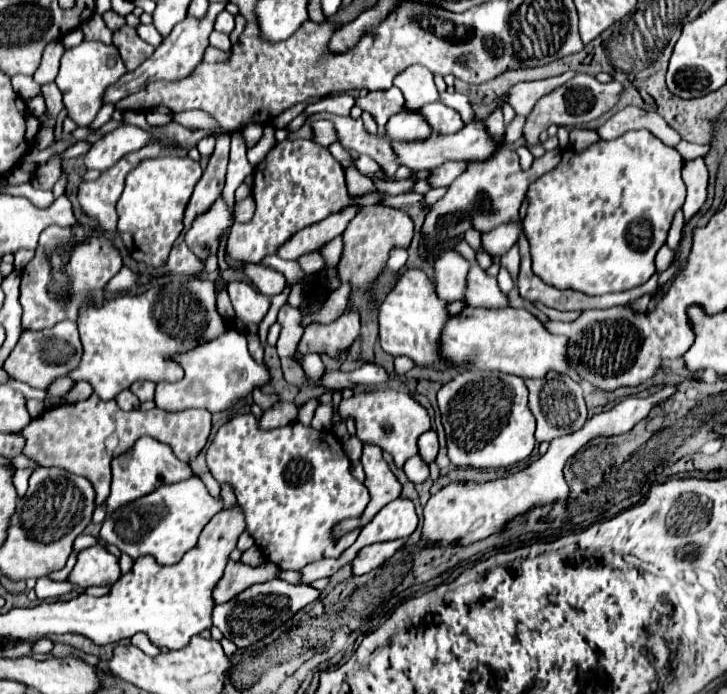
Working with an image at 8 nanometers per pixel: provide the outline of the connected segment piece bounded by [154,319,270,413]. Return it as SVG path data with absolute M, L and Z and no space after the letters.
M240 319L232 321L232 329L228 329L228 333L222 333L212 341L204 341L204 345L196 345L196 349L176 355L174 361L184 369L184 379L176 383L158 383L154 395L156 407L166 411L182 411L188 407L208 409L210 413L226 411L238 399L244 399L248 393L252 393L254 385L264 385L270 379L268 367L256 363L248 353L244 323Z

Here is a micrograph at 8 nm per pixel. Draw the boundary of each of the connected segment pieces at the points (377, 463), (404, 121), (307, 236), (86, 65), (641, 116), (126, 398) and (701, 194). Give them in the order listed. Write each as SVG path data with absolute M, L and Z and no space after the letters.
M364 445L364 453L362 453L362 465L364 465L364 473L366 473L366 489L370 491L370 503L366 505L364 513L360 519L354 521L344 521L342 527L348 529L362 529L366 523L372 521L372 517L390 501L400 497L402 485L398 483L398 479L394 477L394 473L388 469L382 451L374 445Z
M416 111L396 113L386 123L386 135L396 141L422 141L430 133L430 125Z
M350 207L350 209L344 209L340 213L334 213L330 217L326 217L324 221L316 223L316 225L310 225L302 231L298 231L292 239L288 239L280 249L278 249L278 255L282 259L298 259L302 257L304 253L310 253L310 251L318 251L324 243L328 243L330 239L334 239L336 235L342 233L342 229L354 219L356 215L356 207Z
M84 40L80 45L68 49L62 57L60 73L56 77L56 85L64 95L64 107L68 109L68 117L74 119L80 127L88 127L102 107L104 91L126 72L126 67L114 45Z
M626 107L620 113L612 115L612 119L608 119L602 127L596 129L598 137L602 141L610 141L616 137L622 137L622 133L628 133L632 129L648 129L652 135L656 135L660 141L664 141L664 145L676 147L680 143L680 135L664 121L664 117L660 117L654 111L648 109L640 109L640 107Z
M129 390L122 391L115 398L120 409L130 411L140 406L139 399Z
M696 157L692 161L684 163L682 169L682 179L686 183L686 201L684 201L685 222L702 207L706 201L706 187L708 187L708 169L704 165L702 157Z

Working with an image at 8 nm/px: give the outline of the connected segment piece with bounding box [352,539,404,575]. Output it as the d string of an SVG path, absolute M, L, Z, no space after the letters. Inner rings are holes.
M402 539L396 541L384 541L384 543L374 543L368 545L364 549L358 551L356 559L352 561L352 575L364 575L376 567L380 567L386 559L390 559L396 549L400 549L404 545Z

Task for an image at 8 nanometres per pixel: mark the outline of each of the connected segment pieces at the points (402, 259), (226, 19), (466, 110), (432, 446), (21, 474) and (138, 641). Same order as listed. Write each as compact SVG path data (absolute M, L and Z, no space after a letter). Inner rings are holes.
M392 249L390 257L388 257L388 269L392 269L392 271L398 273L405 266L407 257L406 249Z
M222 11L222 13L216 17L214 29L220 31L220 33L230 33L230 31L234 29L234 15L230 15L228 11Z
M440 93L440 103L456 109L460 113L464 125L468 125L468 123L476 120L469 97L462 95L462 93Z
M428 431L428 433L422 433L420 435L420 441L418 441L418 455L426 461L426 463L432 463L438 455L438 437L434 431Z
M18 469L18 471L14 473L14 485L16 485L16 489L18 489L20 497L26 493L26 487L28 487L28 477L32 475L32 471L34 471L34 469Z
M136 633L134 637L132 637L132 645L136 645L138 649L142 649L146 655L150 655L150 657L156 657L158 653L160 653L160 649L158 647L154 647L150 641L148 641L148 637L144 637L144 633Z

